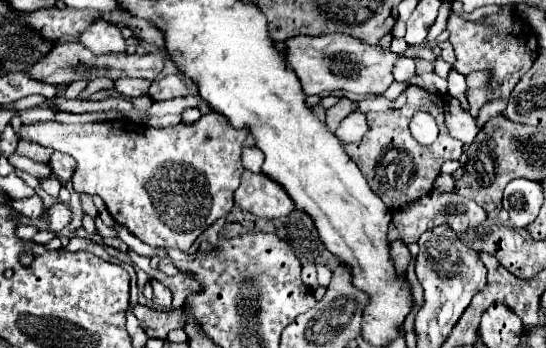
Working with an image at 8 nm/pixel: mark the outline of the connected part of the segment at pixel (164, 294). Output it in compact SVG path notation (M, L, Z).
M156 279L152 281L152 287L154 287L154 303L160 307L170 307L172 305L172 291Z

